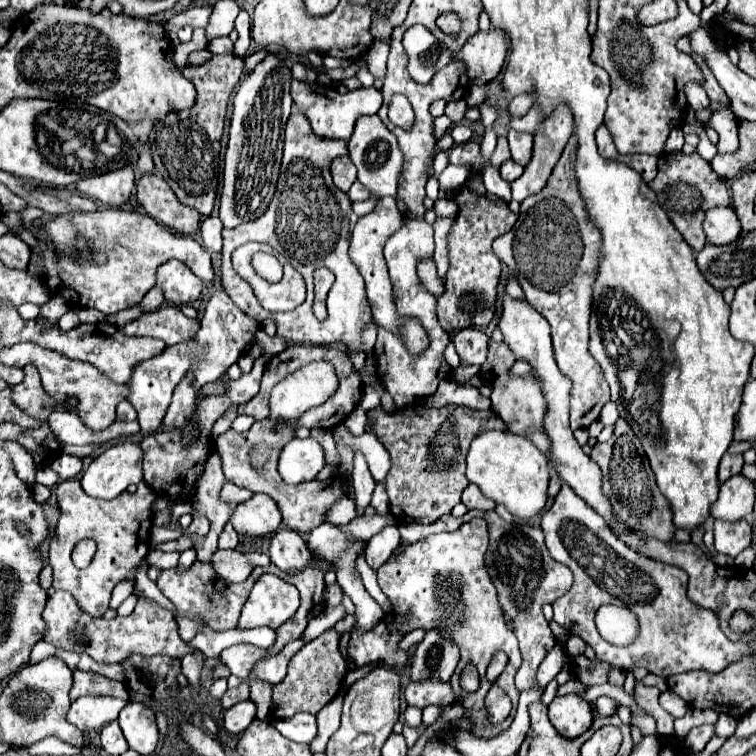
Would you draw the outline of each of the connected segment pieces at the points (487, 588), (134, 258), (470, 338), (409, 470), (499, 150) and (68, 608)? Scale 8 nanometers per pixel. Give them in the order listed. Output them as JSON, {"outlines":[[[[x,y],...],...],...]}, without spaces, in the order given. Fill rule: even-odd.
{"outlines":[[[[473,519],[465,525],[461,525],[457,531],[429,535],[423,541],[407,545],[405,551],[401,553],[401,559],[389,559],[387,563],[383,563],[377,569],[379,587],[389,597],[395,615],[407,619],[405,623],[401,623],[397,627],[401,635],[405,635],[413,629],[425,629],[425,631],[437,629],[441,635],[445,635],[447,639],[451,639],[459,647],[459,653],[461,653],[459,673],[467,661],[477,665],[479,675],[481,675],[483,695],[465,695],[465,693],[461,695],[461,687],[457,681],[459,675],[453,675],[449,679],[449,683],[453,687],[453,693],[457,695],[457,703],[465,709],[463,717],[469,719],[469,723],[473,725],[471,733],[475,737],[483,737],[483,739],[491,739],[491,737],[501,735],[505,729],[509,729],[509,725],[515,717],[515,713],[511,713],[511,717],[507,717],[499,725],[487,723],[487,709],[483,705],[483,699],[493,683],[487,681],[485,669],[487,669],[493,653],[505,651],[509,655],[507,675],[499,675],[497,685],[511,697],[513,709],[517,709],[517,703],[519,703],[519,691],[515,689],[513,677],[521,665],[517,639],[515,639],[513,631],[509,631],[505,625],[505,617],[503,617],[503,611],[497,601],[495,585],[491,583],[491,577],[489,577],[485,563],[483,563],[487,543],[489,543],[489,537],[485,531],[485,523],[481,523],[481,519]],[[445,579],[451,579],[455,583],[455,589],[459,591],[457,595],[437,595],[437,587]]],[[[103,209],[95,213],[69,213],[59,215],[43,229],[51,235],[51,243],[39,243],[41,257],[33,255],[29,271],[43,277],[43,281],[55,293],[55,275],[61,281],[61,291],[69,299],[71,307],[93,307],[105,315],[113,315],[121,309],[137,305],[155,283],[155,271],[169,259],[183,261],[203,281],[213,281],[215,273],[211,257],[193,237],[175,235],[161,227],[149,215],[125,209]],[[93,249],[101,249],[107,255],[105,265],[95,265],[85,259]],[[71,253],[79,253],[81,259],[73,261]]],[[[461,329],[453,335],[453,343],[463,363],[483,365],[489,351],[489,337],[481,329]]],[[[413,403],[395,413],[387,413],[379,405],[367,411],[365,431],[371,431],[373,423],[377,439],[381,439],[391,455],[391,469],[385,477],[385,485],[391,515],[399,525],[413,521],[429,525],[439,519],[439,515],[451,513],[469,485],[465,479],[465,455],[473,437],[493,428],[507,431],[505,423],[492,410],[479,411],[478,423],[476,411],[467,407],[447,405],[443,409],[429,409],[423,403]]],[[[499,137],[499,139],[497,139],[497,147],[495,147],[495,151],[493,151],[493,157],[491,157],[491,165],[499,169],[501,163],[505,163],[507,159],[511,159],[509,145],[507,145],[507,137]]],[[[55,591],[45,605],[43,619],[47,621],[47,635],[45,641],[55,645],[57,649],[65,651],[83,651],[99,663],[121,663],[131,655],[167,655],[167,657],[183,657],[193,651],[177,633],[177,621],[171,611],[163,609],[155,601],[141,597],[135,605],[135,611],[127,617],[113,617],[111,621],[101,617],[93,619],[85,615],[67,591]]]]}

